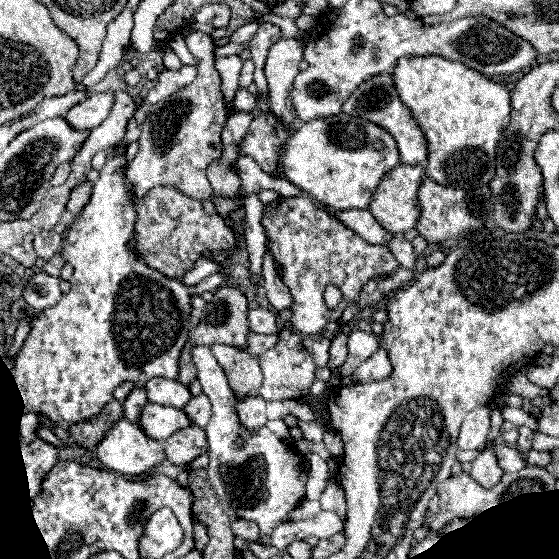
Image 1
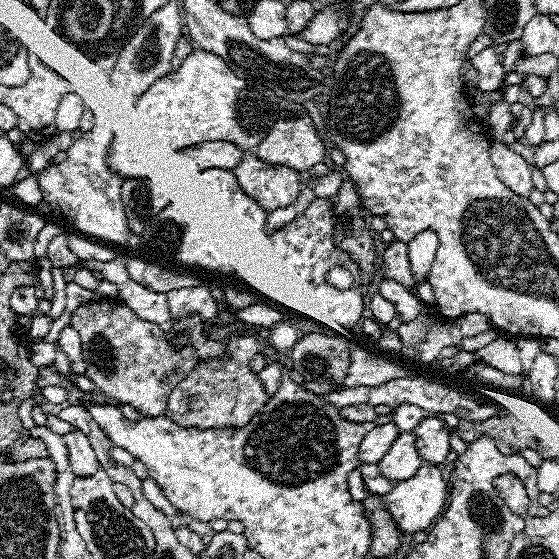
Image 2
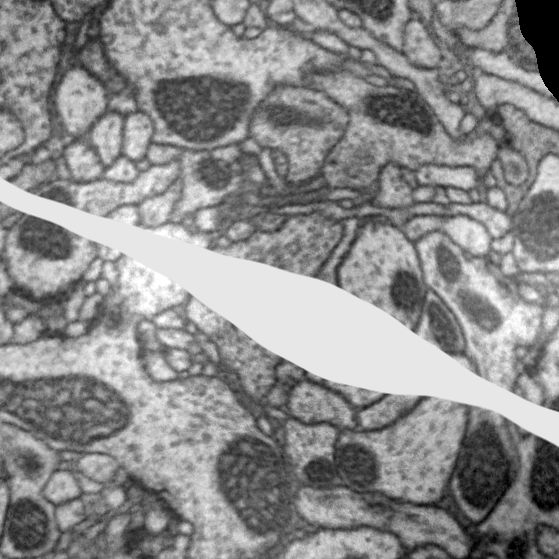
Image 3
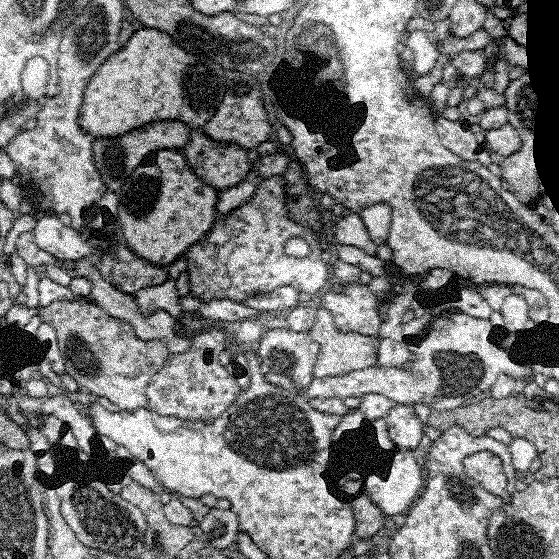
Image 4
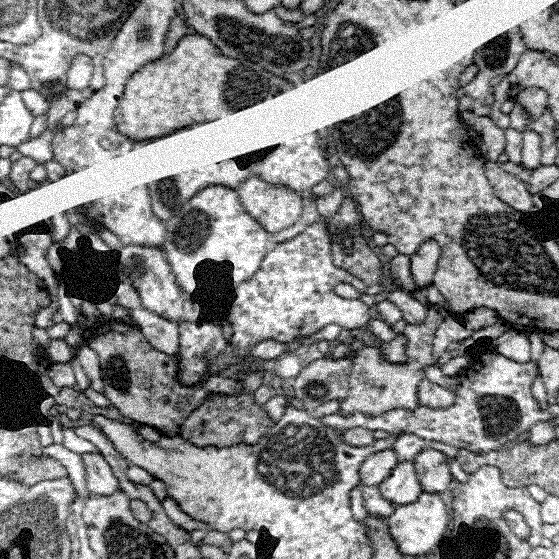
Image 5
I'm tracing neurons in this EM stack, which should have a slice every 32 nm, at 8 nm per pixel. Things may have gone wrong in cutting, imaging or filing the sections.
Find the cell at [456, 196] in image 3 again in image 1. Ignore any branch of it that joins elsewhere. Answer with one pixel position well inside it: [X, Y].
[246, 73]

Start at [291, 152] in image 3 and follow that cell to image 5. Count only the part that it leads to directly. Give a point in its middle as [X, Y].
[219, 421]

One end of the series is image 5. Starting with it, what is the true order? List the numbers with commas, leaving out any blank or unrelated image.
5, 2, 4, 1, 3

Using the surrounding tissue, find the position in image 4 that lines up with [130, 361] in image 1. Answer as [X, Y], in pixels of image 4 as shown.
[310, 458]

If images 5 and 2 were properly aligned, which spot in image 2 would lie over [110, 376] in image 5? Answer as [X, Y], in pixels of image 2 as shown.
[92, 352]

